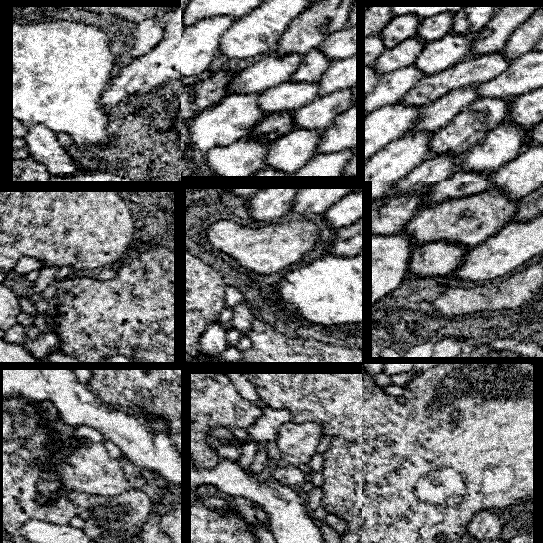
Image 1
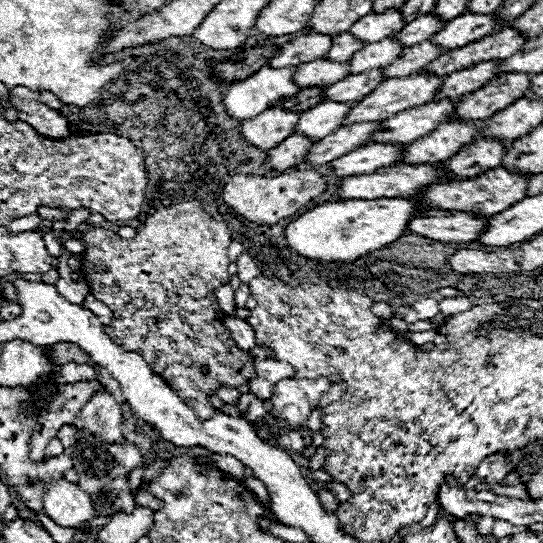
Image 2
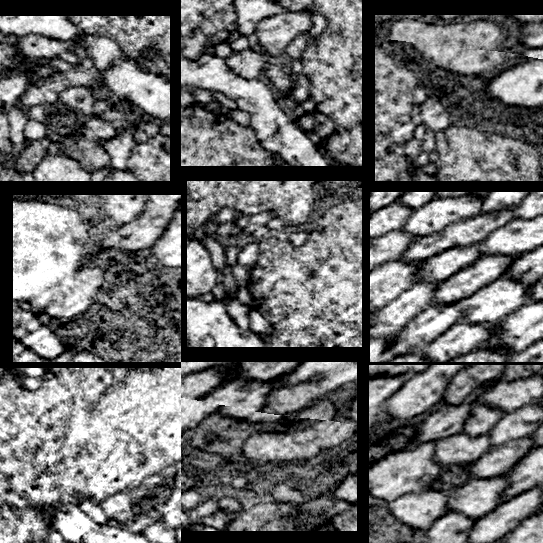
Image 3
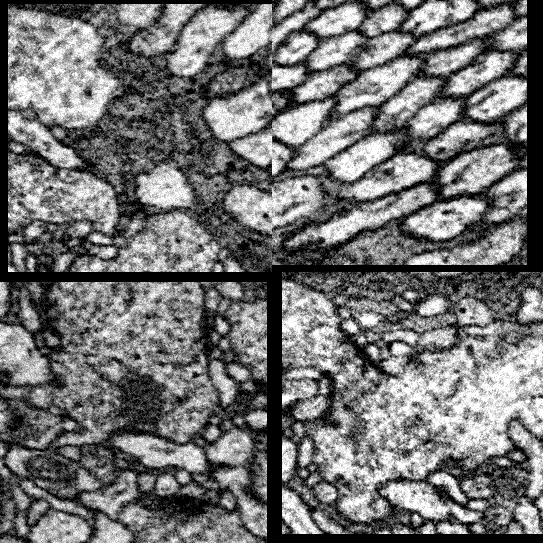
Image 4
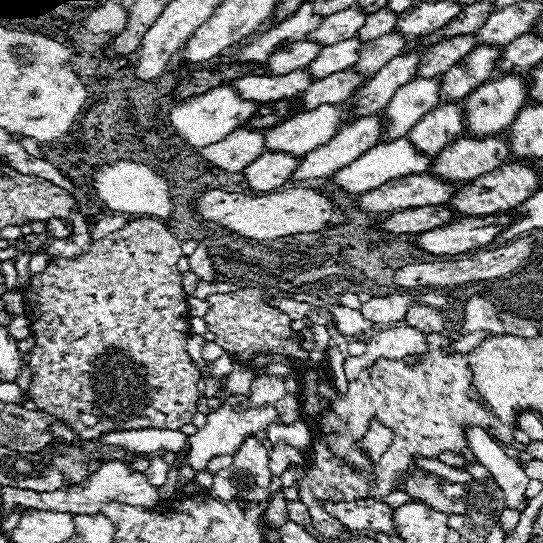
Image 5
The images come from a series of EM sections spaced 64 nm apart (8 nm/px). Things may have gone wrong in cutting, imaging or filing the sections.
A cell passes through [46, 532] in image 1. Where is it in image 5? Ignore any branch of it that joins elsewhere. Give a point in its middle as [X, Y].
[37, 531]

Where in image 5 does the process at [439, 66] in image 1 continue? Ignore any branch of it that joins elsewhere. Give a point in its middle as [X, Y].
[422, 19]

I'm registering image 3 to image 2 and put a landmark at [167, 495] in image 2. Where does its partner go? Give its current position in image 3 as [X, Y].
[148, 163]

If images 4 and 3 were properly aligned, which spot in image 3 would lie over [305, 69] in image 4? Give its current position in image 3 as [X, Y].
[497, 438]

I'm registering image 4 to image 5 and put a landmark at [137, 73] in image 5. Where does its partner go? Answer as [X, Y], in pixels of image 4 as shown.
[177, 63]

